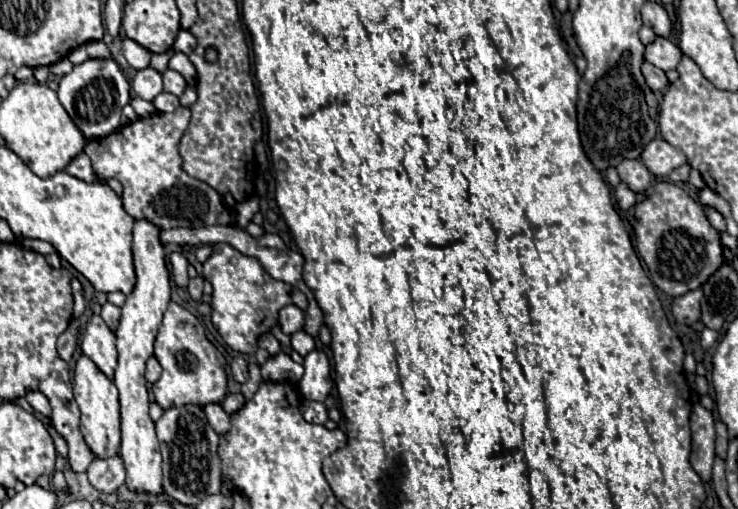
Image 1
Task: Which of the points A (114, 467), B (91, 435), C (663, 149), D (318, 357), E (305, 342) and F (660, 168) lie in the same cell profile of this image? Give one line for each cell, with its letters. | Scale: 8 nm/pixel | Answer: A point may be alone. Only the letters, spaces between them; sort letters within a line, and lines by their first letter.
A
B
C F
D
E

